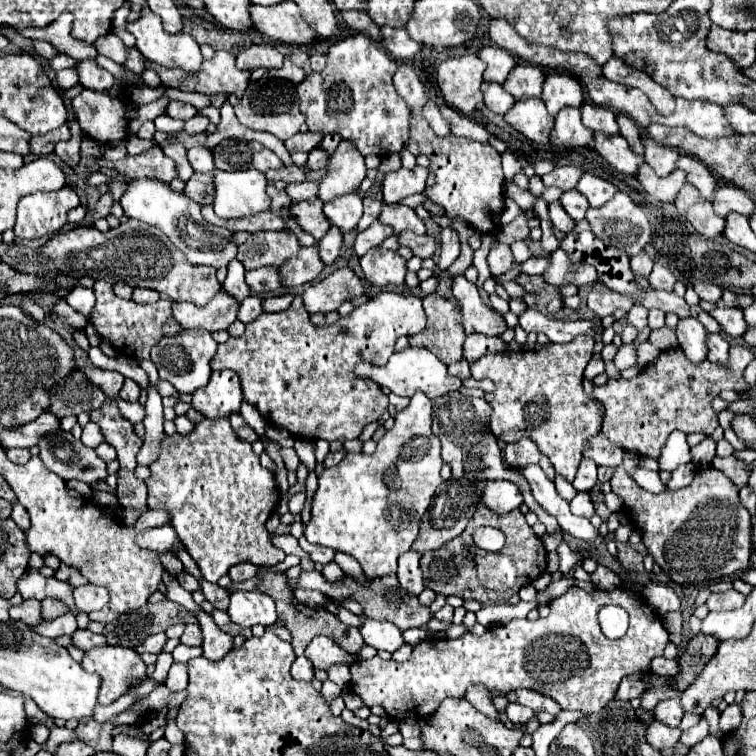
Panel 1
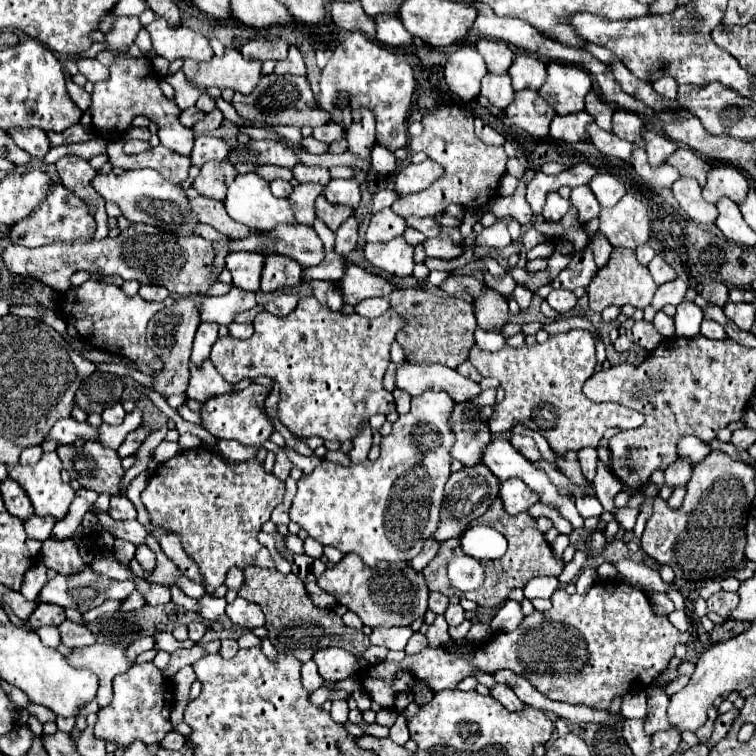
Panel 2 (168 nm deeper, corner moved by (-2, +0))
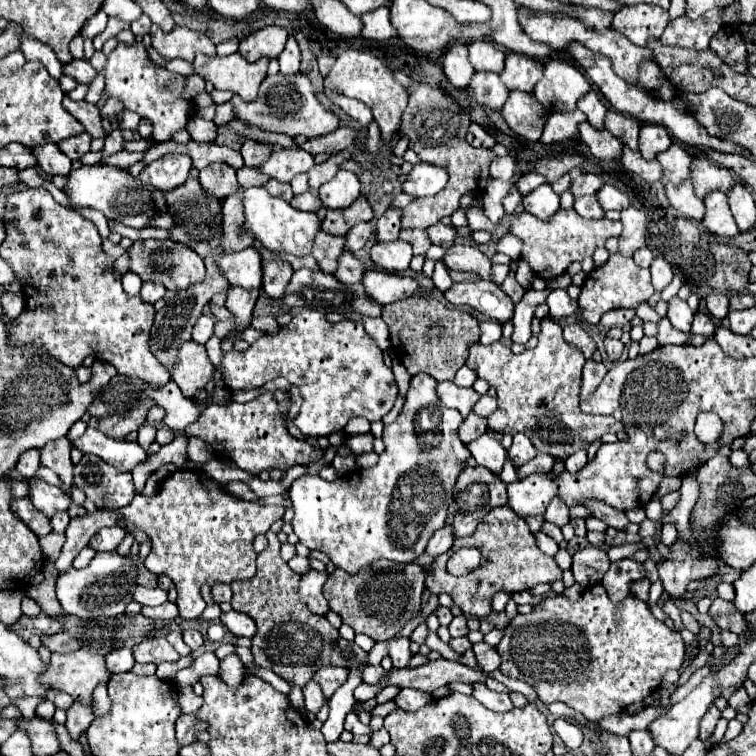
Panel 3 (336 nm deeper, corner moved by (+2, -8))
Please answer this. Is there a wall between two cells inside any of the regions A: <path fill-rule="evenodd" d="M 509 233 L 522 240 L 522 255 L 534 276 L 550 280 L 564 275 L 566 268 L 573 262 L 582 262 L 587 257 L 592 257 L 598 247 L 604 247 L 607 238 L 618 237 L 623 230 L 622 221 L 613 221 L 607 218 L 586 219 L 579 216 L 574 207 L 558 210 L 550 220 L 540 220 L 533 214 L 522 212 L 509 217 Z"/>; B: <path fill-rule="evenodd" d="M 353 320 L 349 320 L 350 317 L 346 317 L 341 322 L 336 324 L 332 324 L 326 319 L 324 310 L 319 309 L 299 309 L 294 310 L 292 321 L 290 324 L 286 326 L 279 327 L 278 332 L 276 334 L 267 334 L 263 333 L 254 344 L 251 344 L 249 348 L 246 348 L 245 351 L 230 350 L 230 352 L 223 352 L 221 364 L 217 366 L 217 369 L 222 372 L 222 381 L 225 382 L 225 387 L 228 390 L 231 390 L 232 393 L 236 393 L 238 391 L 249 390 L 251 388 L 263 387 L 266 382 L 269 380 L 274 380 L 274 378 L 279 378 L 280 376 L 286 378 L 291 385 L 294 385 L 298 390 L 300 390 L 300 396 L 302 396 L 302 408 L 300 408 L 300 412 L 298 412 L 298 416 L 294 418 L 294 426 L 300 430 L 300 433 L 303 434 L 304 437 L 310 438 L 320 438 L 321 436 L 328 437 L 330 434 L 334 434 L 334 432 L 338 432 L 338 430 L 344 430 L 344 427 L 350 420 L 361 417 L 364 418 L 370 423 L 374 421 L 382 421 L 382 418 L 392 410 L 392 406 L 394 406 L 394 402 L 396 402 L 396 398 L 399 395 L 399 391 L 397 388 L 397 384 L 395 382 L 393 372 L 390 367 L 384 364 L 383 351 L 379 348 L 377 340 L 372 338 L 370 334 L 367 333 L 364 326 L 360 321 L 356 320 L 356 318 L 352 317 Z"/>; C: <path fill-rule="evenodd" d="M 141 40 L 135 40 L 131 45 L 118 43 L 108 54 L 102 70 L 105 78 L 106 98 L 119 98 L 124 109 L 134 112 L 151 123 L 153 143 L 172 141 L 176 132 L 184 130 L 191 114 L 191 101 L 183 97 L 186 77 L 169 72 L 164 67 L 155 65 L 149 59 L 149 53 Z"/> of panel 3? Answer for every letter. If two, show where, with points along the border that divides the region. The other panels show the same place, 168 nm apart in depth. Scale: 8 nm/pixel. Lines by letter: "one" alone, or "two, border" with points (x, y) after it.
A: one
B: one
C: one

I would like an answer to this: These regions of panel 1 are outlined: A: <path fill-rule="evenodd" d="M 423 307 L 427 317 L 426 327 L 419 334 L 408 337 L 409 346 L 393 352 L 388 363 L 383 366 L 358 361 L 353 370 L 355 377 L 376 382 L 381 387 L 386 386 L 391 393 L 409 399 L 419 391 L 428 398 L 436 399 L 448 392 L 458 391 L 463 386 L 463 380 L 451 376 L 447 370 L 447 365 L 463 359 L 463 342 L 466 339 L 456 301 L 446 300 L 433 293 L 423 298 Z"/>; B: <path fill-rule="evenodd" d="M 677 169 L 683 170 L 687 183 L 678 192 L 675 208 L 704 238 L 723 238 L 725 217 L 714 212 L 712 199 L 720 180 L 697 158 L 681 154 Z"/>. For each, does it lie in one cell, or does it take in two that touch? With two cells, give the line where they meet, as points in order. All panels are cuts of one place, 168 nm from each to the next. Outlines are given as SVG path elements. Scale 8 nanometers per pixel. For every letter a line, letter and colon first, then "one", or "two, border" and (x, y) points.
A: two, border (409, 345), (426, 347), (446, 365)
B: two, border (687, 183), (690, 183), (710, 202)

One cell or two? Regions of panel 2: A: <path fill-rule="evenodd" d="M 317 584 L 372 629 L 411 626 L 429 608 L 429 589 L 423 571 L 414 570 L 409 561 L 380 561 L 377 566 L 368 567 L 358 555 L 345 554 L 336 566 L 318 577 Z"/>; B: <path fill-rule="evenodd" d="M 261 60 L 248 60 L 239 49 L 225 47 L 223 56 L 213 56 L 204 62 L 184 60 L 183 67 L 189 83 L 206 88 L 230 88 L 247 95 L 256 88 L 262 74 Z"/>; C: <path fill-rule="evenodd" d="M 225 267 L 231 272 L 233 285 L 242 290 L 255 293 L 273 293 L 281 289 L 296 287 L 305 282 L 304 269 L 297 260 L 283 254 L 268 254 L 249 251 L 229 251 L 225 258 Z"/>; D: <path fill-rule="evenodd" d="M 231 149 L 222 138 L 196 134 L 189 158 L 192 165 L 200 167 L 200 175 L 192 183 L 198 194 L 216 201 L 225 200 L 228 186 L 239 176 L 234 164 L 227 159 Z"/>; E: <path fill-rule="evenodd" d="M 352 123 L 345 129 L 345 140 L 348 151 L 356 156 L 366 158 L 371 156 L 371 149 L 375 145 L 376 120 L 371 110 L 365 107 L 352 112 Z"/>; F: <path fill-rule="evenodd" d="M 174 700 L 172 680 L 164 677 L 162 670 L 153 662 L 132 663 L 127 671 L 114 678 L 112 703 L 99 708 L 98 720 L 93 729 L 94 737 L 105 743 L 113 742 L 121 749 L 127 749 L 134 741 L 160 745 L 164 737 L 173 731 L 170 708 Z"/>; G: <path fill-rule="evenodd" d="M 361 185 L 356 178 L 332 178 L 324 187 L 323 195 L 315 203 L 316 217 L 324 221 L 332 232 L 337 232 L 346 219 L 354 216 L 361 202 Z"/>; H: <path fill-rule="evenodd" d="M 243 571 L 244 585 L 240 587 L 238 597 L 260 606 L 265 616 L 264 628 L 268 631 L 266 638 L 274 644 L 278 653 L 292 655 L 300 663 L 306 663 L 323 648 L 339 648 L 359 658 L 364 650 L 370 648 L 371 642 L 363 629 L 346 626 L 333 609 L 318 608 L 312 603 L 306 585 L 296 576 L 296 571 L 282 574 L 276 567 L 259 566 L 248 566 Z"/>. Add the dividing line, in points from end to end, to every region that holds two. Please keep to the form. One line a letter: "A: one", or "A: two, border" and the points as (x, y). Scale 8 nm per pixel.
A: one
B: one
C: two, border (265, 255), (260, 277), (261, 290)
D: two, border (226, 159), (208, 160), (200, 167)
E: one
F: one
G: two, border (323, 194), (332, 203), (348, 205), (354, 209)
H: one

